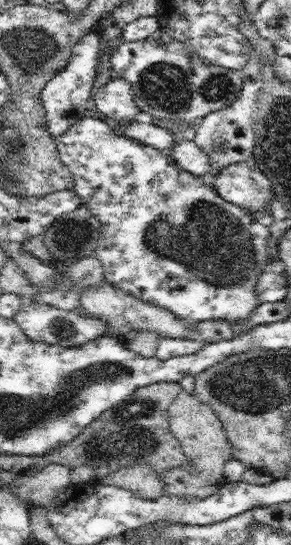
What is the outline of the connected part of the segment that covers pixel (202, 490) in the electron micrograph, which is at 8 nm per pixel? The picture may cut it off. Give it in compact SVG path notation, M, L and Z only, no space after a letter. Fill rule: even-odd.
M181 391L168 410L169 430L181 443L183 453L193 462L190 468L169 469L159 476L165 496L205 499L225 482L224 467L232 458L233 444L216 414L193 394Z

